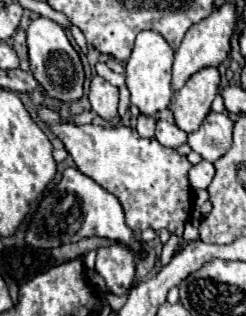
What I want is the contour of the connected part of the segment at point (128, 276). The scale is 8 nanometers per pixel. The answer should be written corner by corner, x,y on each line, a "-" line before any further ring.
118,244
98,248
96,270
112,294
128,294
134,280
134,254

